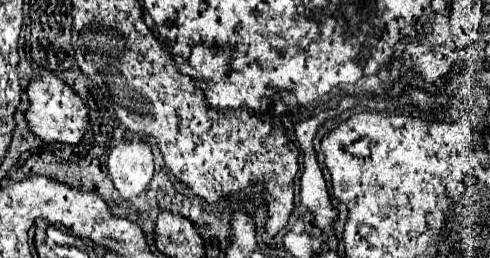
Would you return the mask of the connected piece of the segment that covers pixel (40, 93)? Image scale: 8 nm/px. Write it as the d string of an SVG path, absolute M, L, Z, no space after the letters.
M39 67L35 77L31 77L29 87L29 109L25 111L27 125L31 133L41 139L43 143L63 143L77 147L83 141L83 135L87 133L91 121L89 121L89 107L85 101L63 81L59 79L49 67Z

